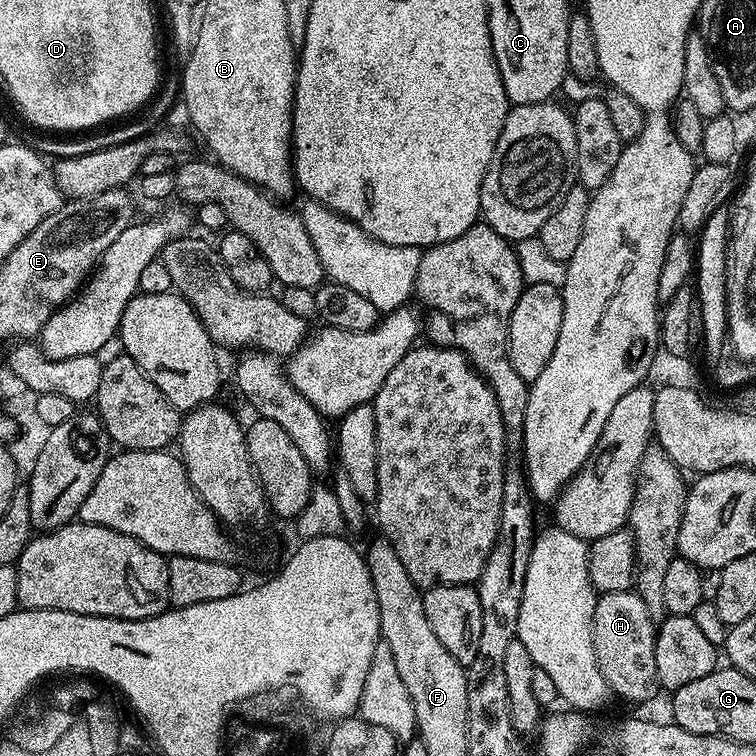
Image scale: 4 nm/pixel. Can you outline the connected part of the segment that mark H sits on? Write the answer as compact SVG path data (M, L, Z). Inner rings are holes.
M636 590L597 595L592 623L594 654L598 658L598 670L602 670L602 678L606 678L613 697L621 696L632 704L644 704L661 691L658 666L654 666L656 629L646 603Z

